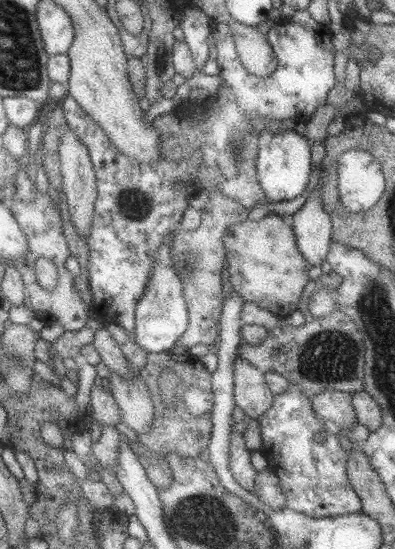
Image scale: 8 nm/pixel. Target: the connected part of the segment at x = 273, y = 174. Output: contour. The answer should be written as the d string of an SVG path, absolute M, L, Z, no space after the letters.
M285 130L278 134L273 134L268 143L260 145L257 151L257 160L255 170L259 186L265 195L265 201L268 203L278 203L278 201L290 201L298 197L311 176L310 167L310 146L307 139L295 131Z

